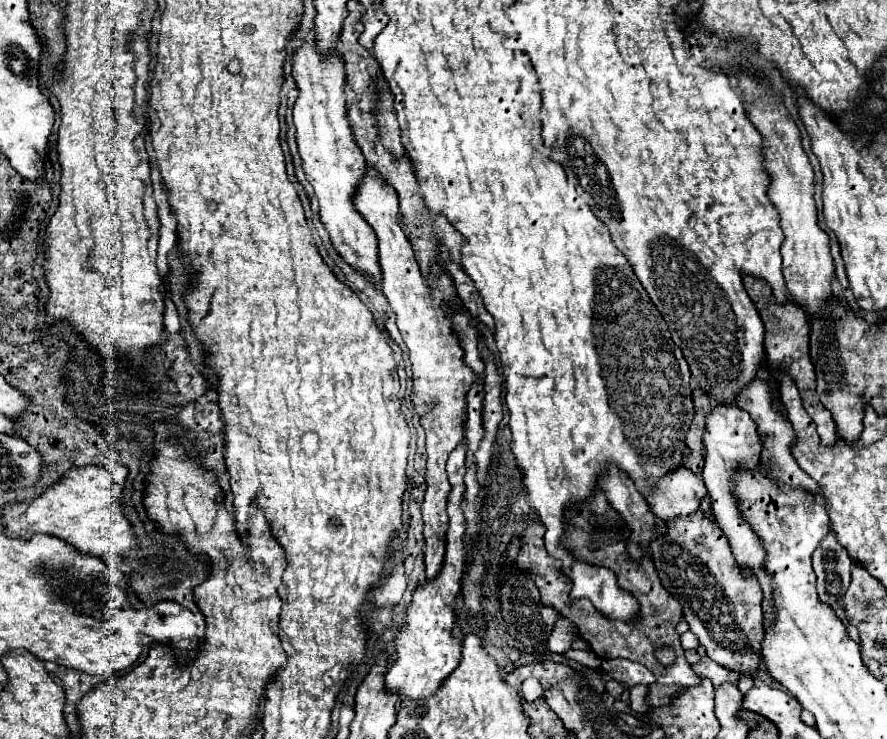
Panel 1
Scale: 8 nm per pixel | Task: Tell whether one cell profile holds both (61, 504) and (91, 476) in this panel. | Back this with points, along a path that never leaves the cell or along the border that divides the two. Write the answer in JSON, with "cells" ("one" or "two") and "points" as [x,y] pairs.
{"cells":"one","points":[[86,499],[85,478]]}

